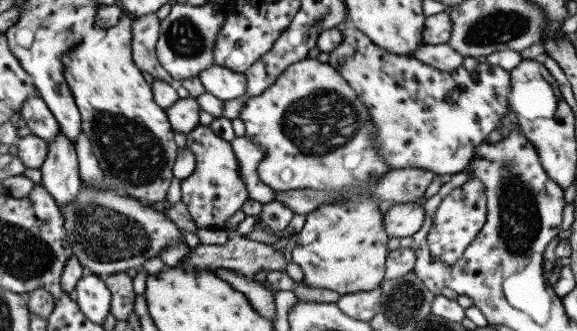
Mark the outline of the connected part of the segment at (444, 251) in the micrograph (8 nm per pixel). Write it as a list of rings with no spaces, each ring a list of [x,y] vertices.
[[[470,178],[461,188],[452,190],[439,204],[429,233],[427,246],[431,256],[442,260],[445,266],[453,266],[456,260],[465,254],[467,246],[479,234],[486,222],[486,192],[484,184],[476,178]]]

